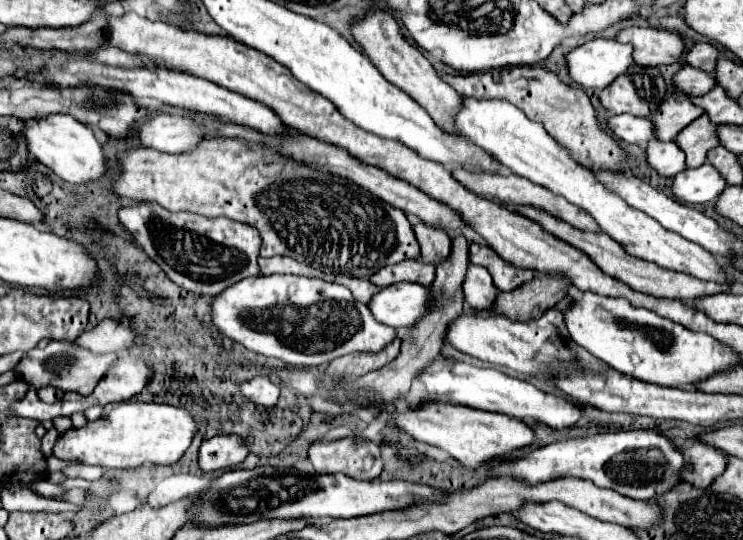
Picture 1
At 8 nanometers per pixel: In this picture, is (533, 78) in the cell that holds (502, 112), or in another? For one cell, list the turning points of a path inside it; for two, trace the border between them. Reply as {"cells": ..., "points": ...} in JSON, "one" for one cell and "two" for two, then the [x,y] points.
{"cells":"two","points":[[463,98],[477,100],[501,99],[508,103],[513,103],[520,111],[526,114],[528,119],[541,123],[553,138]]}

